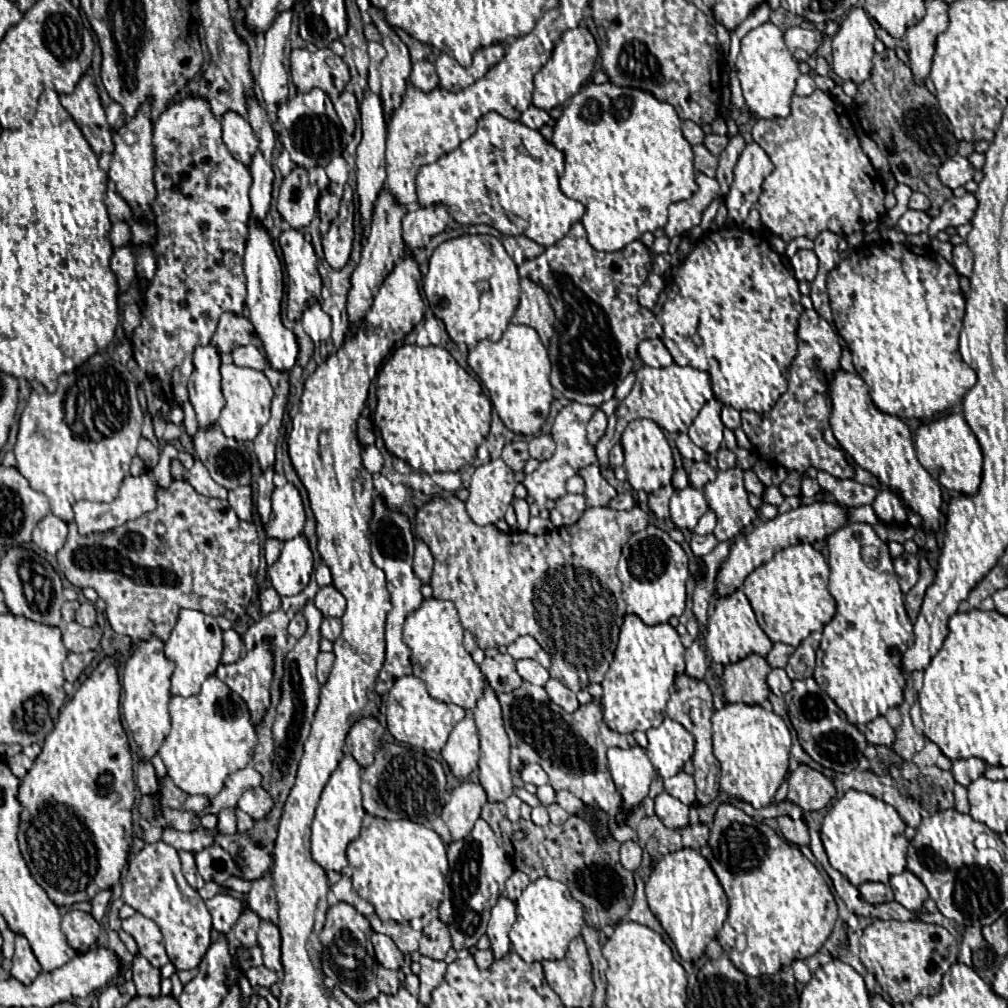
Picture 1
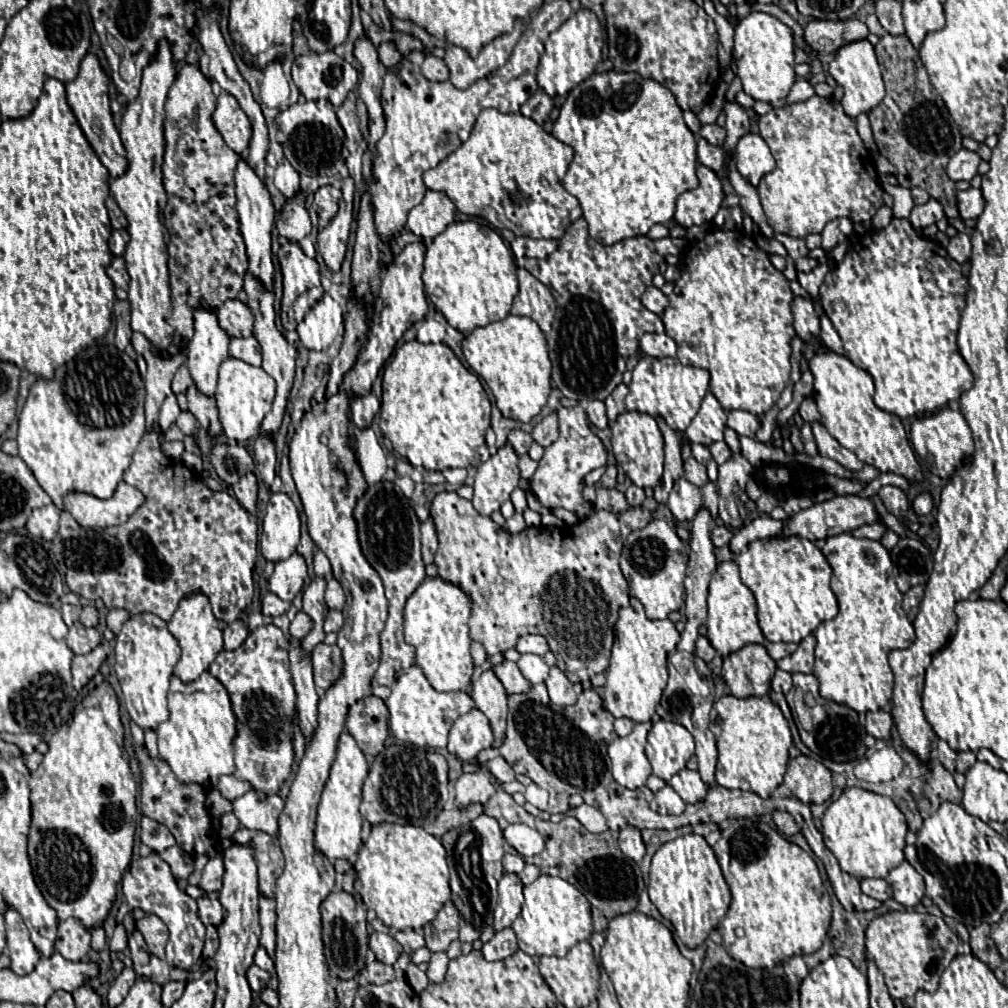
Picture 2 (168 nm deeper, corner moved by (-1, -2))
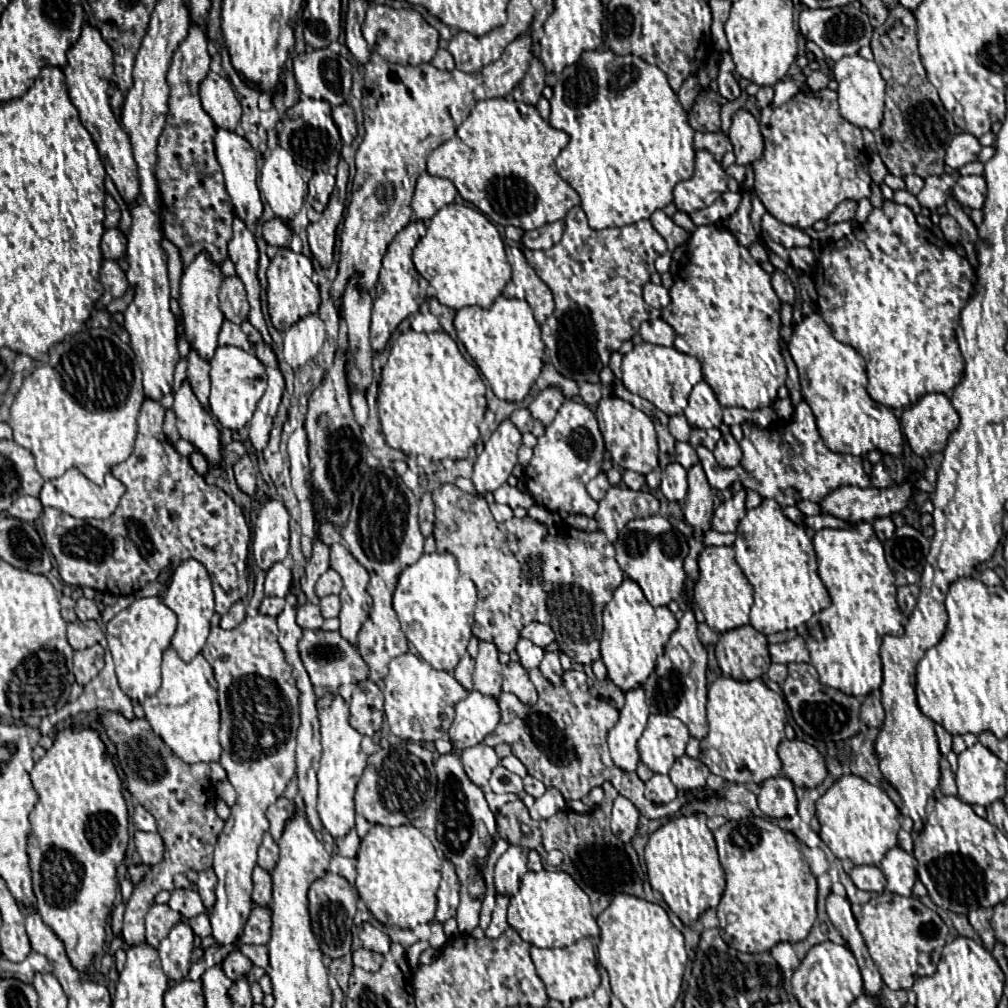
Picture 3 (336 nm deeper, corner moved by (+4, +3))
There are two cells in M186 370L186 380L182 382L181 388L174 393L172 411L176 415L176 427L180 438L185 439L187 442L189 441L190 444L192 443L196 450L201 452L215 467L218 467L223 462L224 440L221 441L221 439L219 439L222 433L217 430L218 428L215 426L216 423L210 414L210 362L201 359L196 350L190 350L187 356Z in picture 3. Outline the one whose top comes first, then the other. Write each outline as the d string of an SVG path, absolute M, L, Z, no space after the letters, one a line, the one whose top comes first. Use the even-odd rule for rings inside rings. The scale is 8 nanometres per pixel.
M190 350L187 356L187 374L188 381L193 394L197 397L205 411L210 412L209 395L211 389L210 362L204 361L199 357L196 350Z
M188 381L182 383L181 388L174 393L172 405L180 438L192 443L196 450L218 467L223 462L224 440L219 439L222 433L217 430L210 412L203 409L193 394Z

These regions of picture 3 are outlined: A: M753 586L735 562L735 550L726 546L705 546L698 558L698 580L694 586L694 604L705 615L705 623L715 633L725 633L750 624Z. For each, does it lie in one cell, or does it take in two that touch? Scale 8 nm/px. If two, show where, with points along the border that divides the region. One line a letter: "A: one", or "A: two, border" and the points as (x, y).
A: one

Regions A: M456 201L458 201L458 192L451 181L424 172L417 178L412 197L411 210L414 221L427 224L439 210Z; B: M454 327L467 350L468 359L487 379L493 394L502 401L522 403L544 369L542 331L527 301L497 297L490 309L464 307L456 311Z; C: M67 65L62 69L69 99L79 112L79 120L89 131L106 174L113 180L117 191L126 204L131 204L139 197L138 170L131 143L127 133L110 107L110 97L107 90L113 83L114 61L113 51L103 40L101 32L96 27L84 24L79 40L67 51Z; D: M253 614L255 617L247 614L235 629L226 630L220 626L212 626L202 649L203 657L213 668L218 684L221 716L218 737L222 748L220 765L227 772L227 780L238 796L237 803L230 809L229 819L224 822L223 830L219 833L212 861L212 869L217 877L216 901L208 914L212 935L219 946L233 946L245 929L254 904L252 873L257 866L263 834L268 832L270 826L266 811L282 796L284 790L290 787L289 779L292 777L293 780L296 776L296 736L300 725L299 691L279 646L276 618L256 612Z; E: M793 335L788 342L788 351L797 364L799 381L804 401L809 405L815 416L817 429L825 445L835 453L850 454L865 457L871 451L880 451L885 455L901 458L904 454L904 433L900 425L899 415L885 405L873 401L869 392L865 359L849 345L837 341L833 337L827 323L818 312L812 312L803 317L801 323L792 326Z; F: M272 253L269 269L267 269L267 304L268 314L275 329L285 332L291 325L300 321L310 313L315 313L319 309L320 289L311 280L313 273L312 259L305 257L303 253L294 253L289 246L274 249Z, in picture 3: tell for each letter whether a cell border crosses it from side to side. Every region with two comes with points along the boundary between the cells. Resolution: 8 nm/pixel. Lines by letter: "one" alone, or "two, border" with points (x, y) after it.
A: one
B: one
C: one
D: one
E: one
F: one

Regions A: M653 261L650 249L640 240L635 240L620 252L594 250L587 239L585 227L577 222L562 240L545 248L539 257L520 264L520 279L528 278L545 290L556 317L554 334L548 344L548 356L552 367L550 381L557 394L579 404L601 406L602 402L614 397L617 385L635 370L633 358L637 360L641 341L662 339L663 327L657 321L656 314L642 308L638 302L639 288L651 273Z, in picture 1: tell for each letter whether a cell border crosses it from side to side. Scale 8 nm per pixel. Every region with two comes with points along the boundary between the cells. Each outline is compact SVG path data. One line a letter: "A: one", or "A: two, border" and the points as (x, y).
A: one

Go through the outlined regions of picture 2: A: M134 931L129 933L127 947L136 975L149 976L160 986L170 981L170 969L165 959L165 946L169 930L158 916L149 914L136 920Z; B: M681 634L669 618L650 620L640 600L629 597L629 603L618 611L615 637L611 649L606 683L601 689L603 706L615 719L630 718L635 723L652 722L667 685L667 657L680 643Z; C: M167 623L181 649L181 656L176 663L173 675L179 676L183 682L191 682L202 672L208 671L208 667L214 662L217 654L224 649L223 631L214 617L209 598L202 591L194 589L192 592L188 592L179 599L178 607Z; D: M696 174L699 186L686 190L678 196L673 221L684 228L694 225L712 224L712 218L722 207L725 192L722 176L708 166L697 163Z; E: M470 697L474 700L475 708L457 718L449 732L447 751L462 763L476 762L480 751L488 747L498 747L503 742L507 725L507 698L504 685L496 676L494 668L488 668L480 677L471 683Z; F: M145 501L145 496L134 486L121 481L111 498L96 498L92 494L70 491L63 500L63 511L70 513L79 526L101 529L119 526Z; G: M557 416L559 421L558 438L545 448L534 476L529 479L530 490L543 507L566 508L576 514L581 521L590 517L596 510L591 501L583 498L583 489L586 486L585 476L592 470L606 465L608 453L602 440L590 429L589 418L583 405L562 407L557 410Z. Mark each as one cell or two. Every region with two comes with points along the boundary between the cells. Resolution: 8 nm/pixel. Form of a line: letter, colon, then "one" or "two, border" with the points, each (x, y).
A: two, border (135, 929), (140, 932), (148, 948), (158, 957), (164, 959)
B: one
C: one
D: one
E: two, border (475, 708), (477, 707), (485, 715), (490, 724), (494, 737), (493, 745)
F: one
G: one

